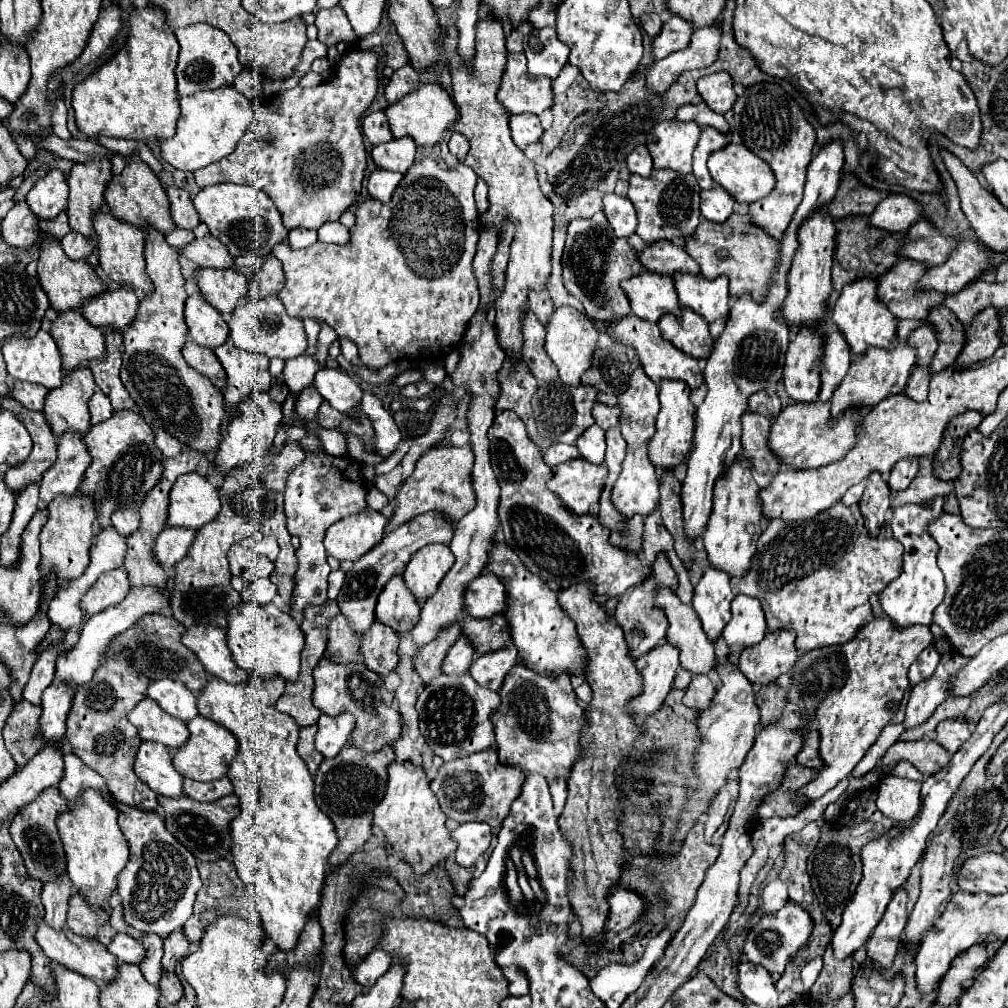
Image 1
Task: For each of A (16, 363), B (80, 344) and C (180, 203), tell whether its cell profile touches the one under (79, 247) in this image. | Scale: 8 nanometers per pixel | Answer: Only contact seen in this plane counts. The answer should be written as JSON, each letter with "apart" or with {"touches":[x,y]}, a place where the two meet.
{"A":"apart","B":"apart","C":"apart"}

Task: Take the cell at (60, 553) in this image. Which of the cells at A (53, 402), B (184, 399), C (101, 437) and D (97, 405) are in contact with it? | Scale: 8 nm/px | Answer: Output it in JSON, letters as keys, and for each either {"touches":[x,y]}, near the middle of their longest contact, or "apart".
{"A":"apart","B":"apart","C":{"touches":[95,504]},"D":"apart"}

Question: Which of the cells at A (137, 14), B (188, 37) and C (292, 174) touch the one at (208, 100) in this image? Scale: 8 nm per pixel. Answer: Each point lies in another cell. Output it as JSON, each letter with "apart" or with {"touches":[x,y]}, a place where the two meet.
{"A":{"touches":[176,121]},"B":{"touches":[205,90]},"C":{"touches":[236,143]}}

